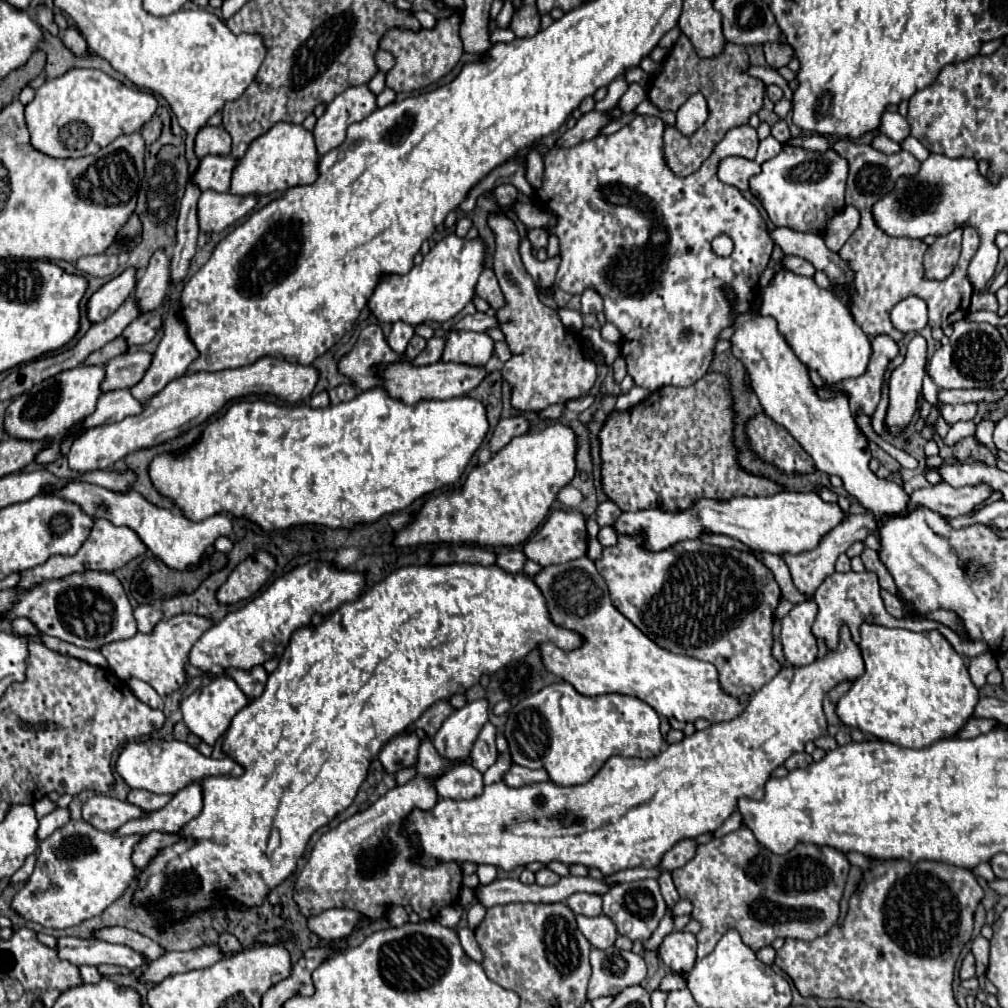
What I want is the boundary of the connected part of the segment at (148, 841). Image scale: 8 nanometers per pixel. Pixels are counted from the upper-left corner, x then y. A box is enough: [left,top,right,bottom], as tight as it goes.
[131,831,179,869]

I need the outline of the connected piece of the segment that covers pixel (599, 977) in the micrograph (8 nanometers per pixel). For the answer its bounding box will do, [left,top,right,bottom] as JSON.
[589,947,647,999]

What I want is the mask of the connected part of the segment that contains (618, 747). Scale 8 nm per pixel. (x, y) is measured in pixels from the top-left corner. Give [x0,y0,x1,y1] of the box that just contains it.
[505,683,663,785]

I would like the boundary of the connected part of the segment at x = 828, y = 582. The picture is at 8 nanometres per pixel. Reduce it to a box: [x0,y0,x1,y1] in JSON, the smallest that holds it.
[813,571,989,659]

